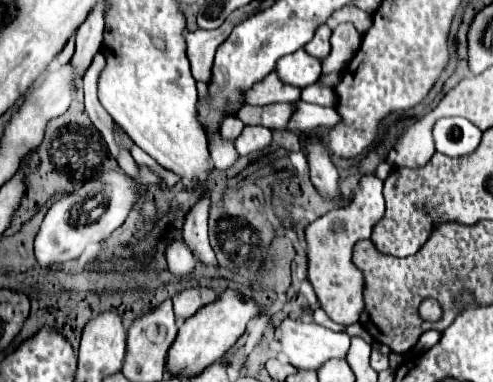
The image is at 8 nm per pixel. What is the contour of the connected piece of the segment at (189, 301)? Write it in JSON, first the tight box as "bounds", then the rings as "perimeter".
{"bounds":[173,287,217,317],"perimeter":[[[193,287],[193,289],[185,289],[177,295],[173,295],[173,309],[175,309],[175,317],[191,317],[199,307],[203,307],[205,303],[211,303],[217,297],[217,291],[213,287]]]}

